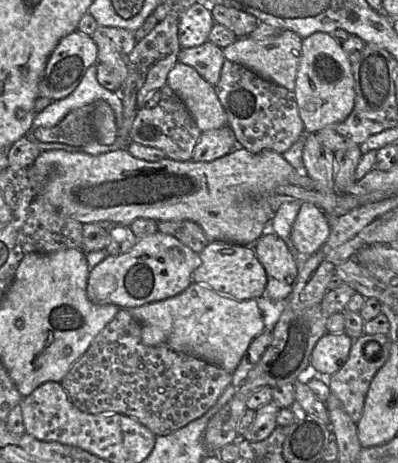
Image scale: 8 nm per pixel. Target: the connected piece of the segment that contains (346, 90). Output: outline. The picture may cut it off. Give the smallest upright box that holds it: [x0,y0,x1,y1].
[294,32,355,133]

